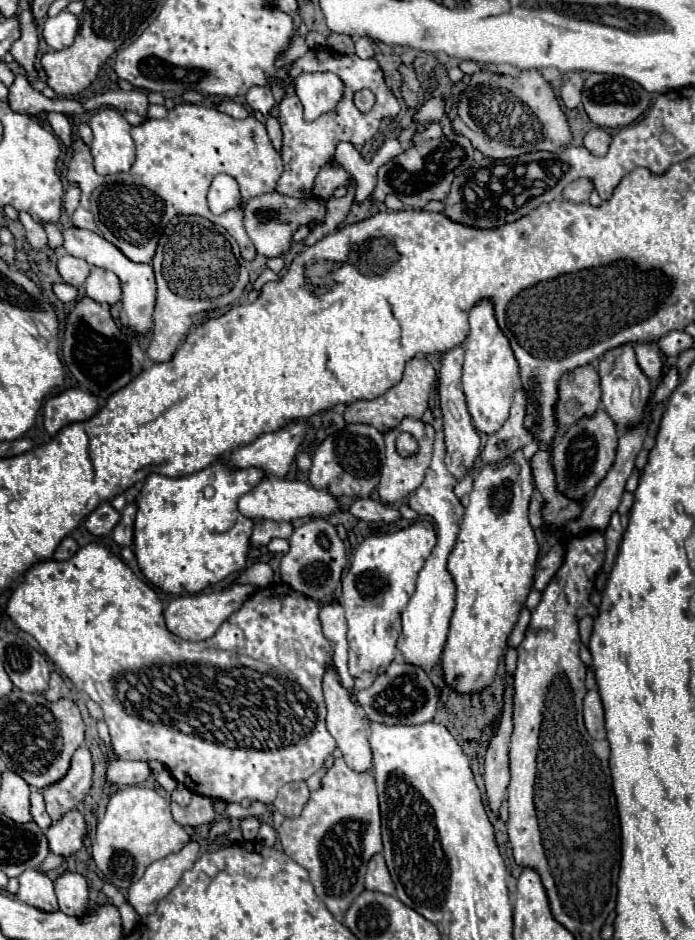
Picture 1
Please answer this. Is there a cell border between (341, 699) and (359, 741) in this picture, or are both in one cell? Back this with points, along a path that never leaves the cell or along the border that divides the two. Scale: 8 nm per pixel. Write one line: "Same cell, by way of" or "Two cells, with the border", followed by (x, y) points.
Same cell, by way of (347, 720), (351, 741)

